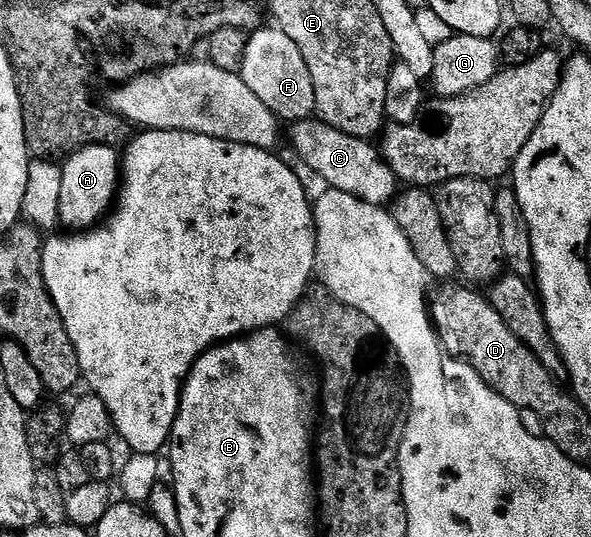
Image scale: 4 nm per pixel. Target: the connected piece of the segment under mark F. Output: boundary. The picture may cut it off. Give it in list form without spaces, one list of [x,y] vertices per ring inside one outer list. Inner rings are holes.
[[[262,28],[249,34],[247,56],[243,60],[240,76],[247,88],[251,88],[251,92],[255,92],[255,96],[259,96],[259,100],[263,100],[263,104],[267,104],[278,119],[285,121],[286,118],[289,124],[306,121],[317,108],[315,84],[311,84],[307,60],[303,60],[303,52],[299,52],[291,36],[279,28],[272,29]]]

